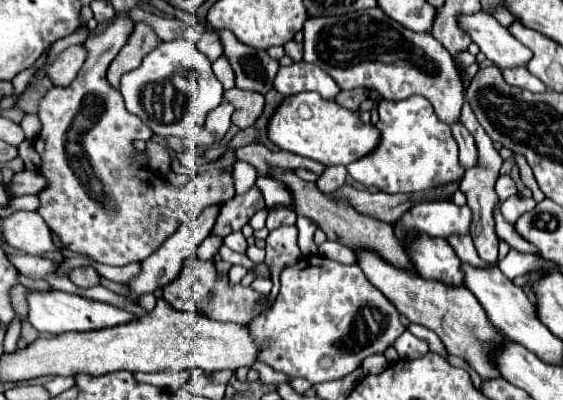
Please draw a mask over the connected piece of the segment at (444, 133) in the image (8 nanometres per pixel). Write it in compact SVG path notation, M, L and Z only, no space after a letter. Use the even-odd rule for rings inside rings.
M410 97L406 101L382 101L378 105L380 121L380 145L376 151L358 159L348 169L350 177L364 187L378 187L384 193L414 193L444 187L462 179L464 169L458 163L458 145L450 135L450 127L442 123L430 101L422 97Z

